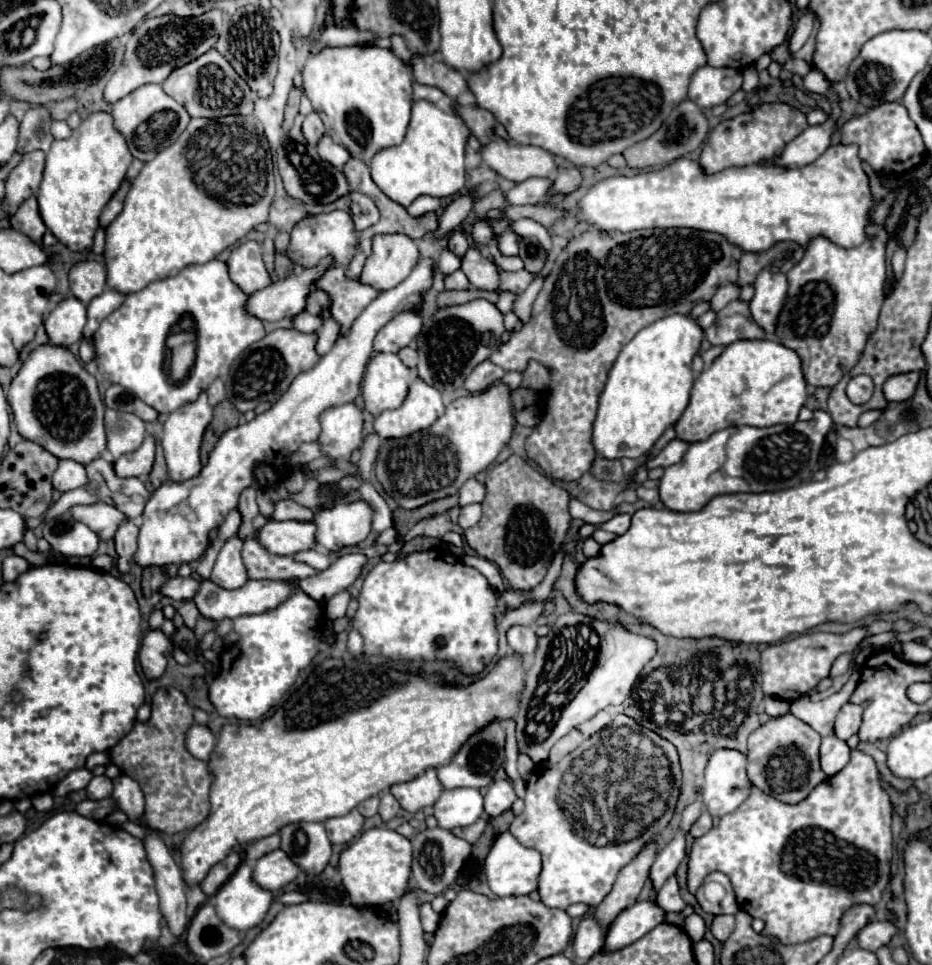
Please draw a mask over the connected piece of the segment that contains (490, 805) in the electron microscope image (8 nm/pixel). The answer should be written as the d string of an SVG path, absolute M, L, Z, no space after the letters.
M511 780L493 782L493 784L487 788L487 794L485 794L485 812L487 812L491 818L493 818L493 816L499 816L499 814L503 814L505 810L509 810L515 800L517 800L517 796L515 796L515 792L513 792Z

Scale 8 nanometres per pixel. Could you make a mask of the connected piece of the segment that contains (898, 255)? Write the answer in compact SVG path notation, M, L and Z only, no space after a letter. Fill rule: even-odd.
M897 248L893 254L893 280L899 280L901 272L903 272L903 264L905 264L905 248Z

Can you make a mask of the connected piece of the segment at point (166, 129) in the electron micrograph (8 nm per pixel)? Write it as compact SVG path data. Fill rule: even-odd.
M145 84L135 92L127 94L123 100L111 106L111 116L117 132L121 132L127 140L131 156L141 162L153 160L161 150L175 142L189 124L187 110L171 96L167 96L159 84Z

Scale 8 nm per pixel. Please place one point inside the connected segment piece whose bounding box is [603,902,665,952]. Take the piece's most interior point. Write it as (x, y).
(634, 922)

